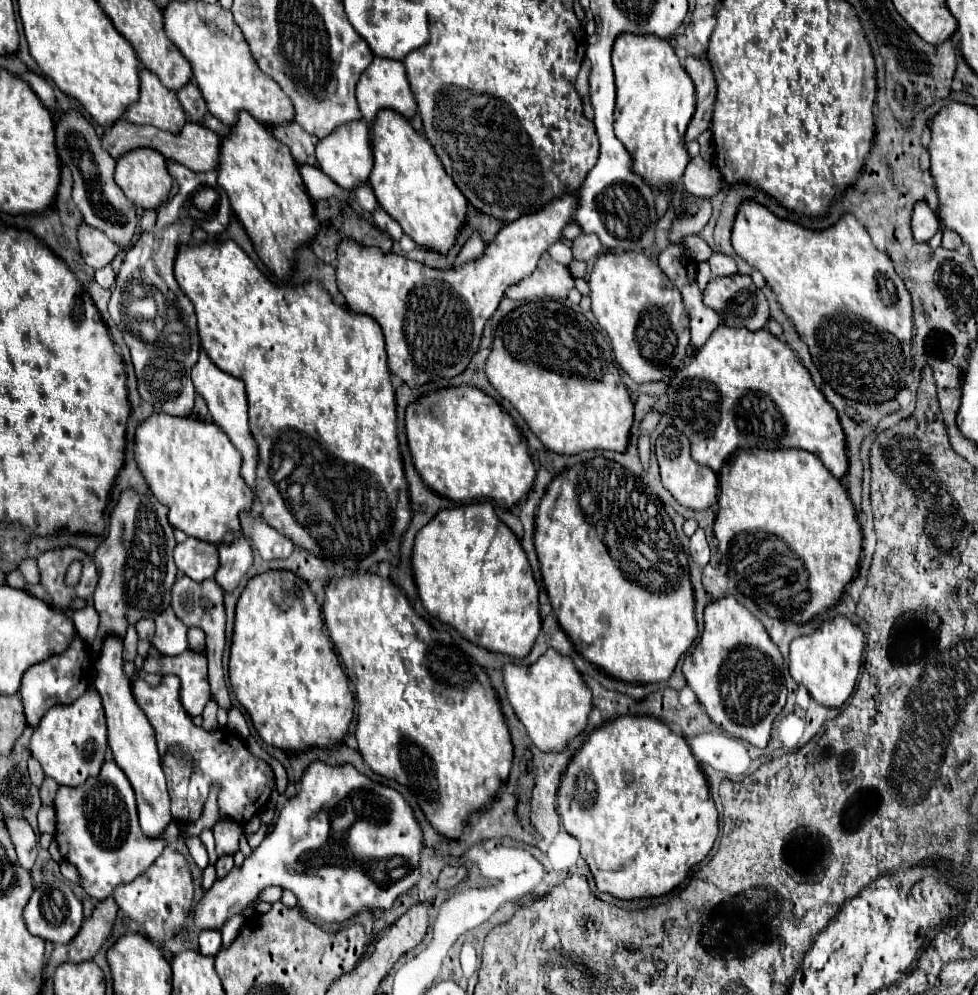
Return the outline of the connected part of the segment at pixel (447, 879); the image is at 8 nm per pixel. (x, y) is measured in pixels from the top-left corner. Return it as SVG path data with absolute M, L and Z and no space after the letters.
M448 866L448 868L442 870L442 874L438 878L438 886L442 890L446 890L446 888L452 888L452 886L460 884L464 878L466 878L466 870L462 866Z

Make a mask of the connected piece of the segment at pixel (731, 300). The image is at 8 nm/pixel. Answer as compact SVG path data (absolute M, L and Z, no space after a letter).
M742 274L726 276L726 278L712 278L704 290L704 304L714 308L724 318L726 326L762 330L770 320L770 308L768 308L764 292L754 286L750 276L742 276Z

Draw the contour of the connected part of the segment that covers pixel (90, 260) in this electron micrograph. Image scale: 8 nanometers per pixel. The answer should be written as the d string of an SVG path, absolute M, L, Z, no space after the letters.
M86 224L80 226L78 240L80 240L80 254L82 254L84 262L88 266L92 266L94 270L104 268L120 254L120 246L114 244L114 240L110 240L108 236L104 236L102 232L98 232L96 228L90 228Z

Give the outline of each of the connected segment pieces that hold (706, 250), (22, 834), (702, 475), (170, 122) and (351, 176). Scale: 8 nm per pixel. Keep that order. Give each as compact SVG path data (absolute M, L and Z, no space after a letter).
M690 235L684 238L679 244L687 254L690 254L696 262L705 262L712 255L712 250L706 242L697 235Z
M4 816L4 824L12 836L12 842L16 846L16 854L18 854L18 864L26 870L32 870L34 860L36 860L36 844L38 838L32 832L30 824L24 818L8 818Z
M672 424L666 426L666 430L656 438L656 456L658 456L658 464L660 464L662 484L682 506L704 510L716 502L716 498L718 498L716 474L708 466L702 466L702 464L692 460L688 438Z
M148 70L140 72L140 98L126 112L126 120L140 126L156 126L160 130L178 134L186 124L186 114L178 104L174 92L164 88Z
M364 120L350 122L340 126L336 132L322 138L316 146L316 158L324 174L328 174L338 186L354 190L358 184L366 182L372 170L372 142L370 142L370 124Z

